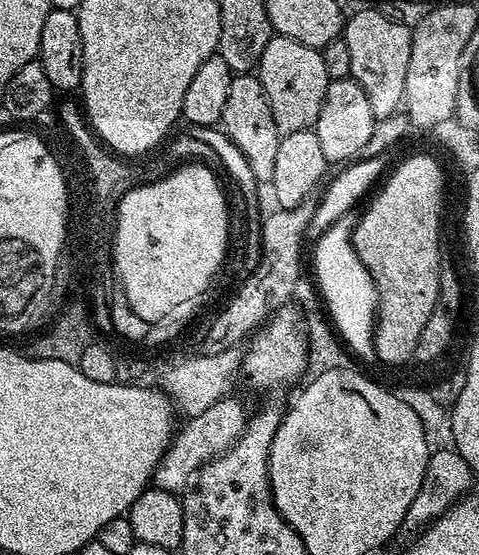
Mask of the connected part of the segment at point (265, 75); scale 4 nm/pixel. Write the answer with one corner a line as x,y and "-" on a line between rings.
275,34
263,49
256,74
262,80
266,96
272,105
272,117
283,135
313,128
318,120
320,105
324,101
324,93
332,78
328,69
324,69
319,48

